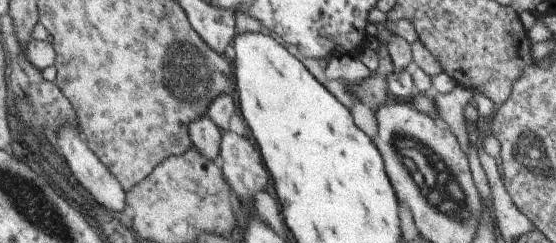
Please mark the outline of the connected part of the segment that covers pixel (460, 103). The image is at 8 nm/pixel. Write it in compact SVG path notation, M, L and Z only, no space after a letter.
M455 85L446 93L437 92L432 88L427 93L433 103L436 116L449 127L450 132L455 135L461 151L466 156L468 142L462 114L463 108L467 102L470 102L473 92L468 88Z

